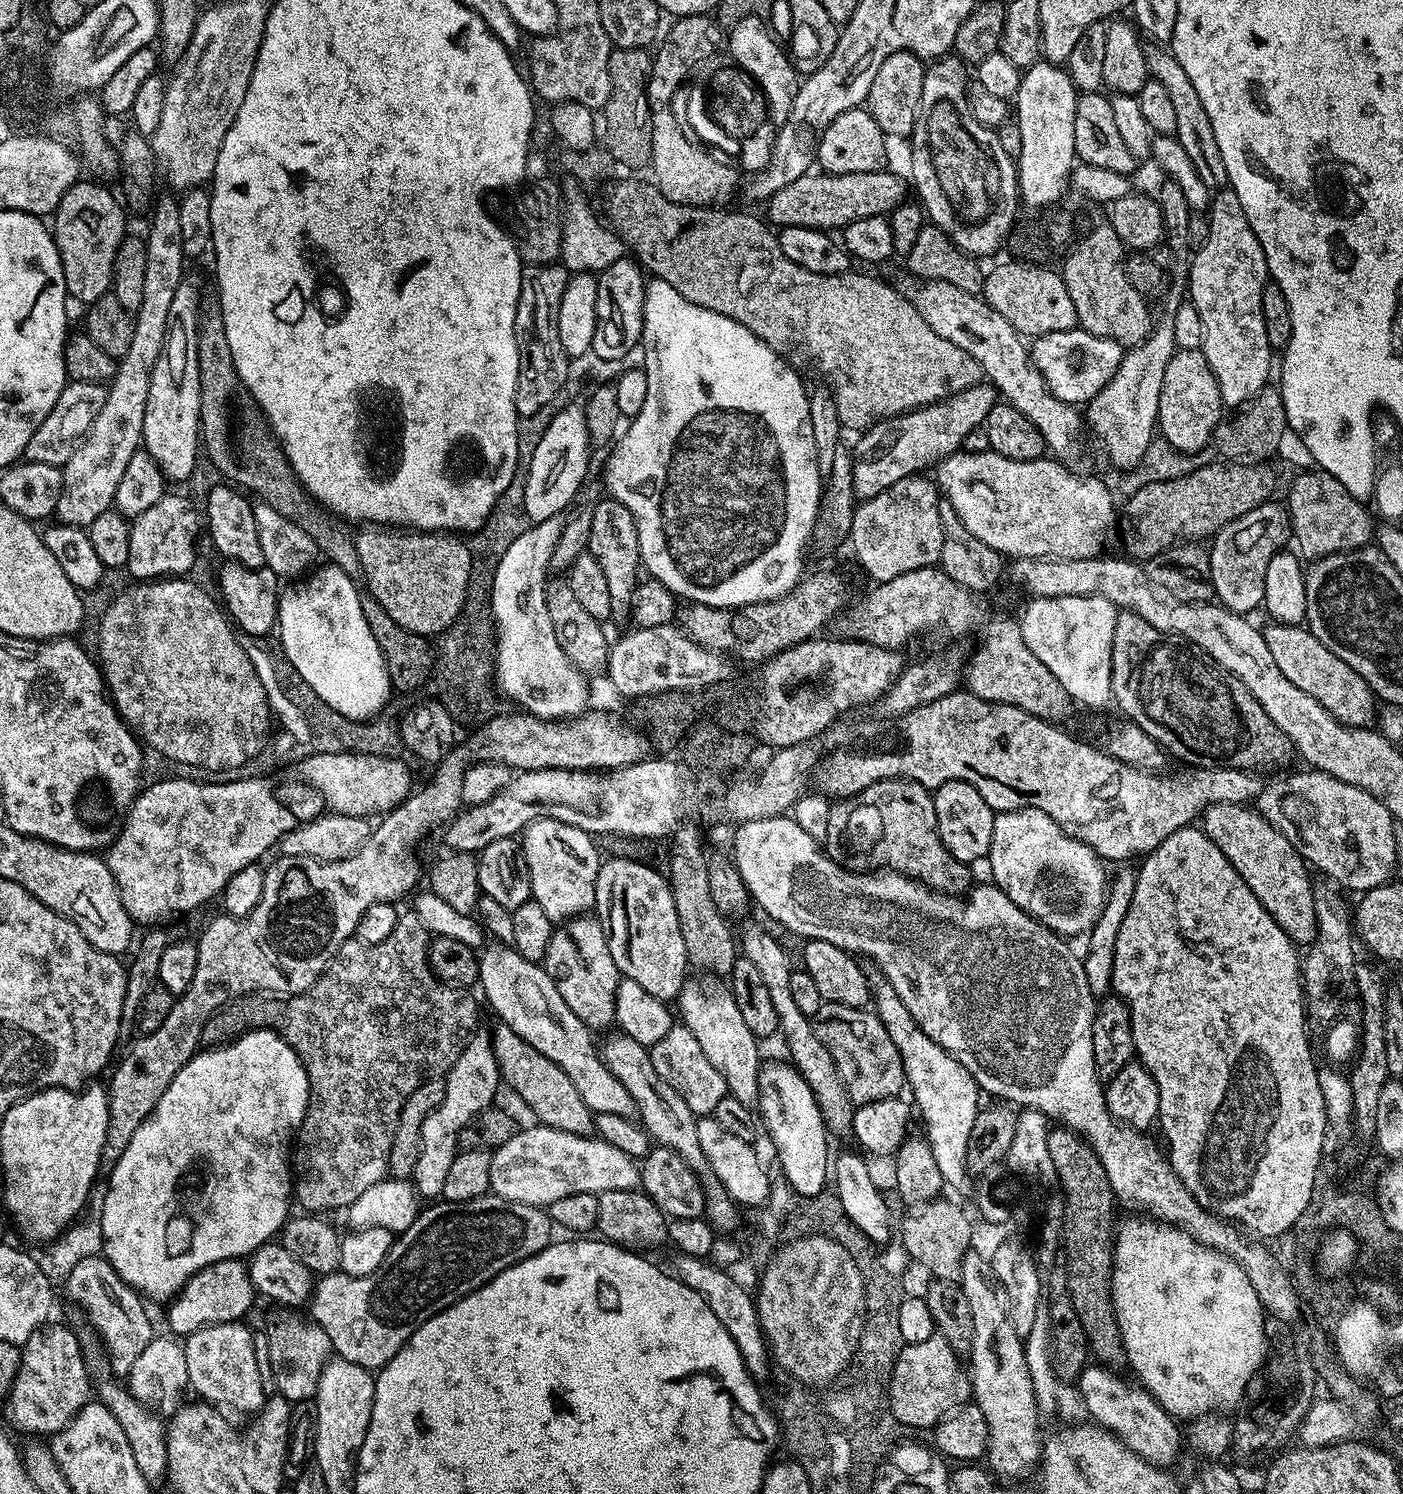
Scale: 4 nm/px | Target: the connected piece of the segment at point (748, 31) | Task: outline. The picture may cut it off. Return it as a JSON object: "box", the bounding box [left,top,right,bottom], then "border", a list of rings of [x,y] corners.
{"box":[726,15,800,125],"border":[[[759,15],[743,16],[726,36],[726,45],[734,58],[733,63],[755,79],[764,93],[768,117],[775,125],[781,125],[791,108],[791,99],[796,96],[800,85],[798,73],[787,51],[782,50],[769,30],[764,26]]]}

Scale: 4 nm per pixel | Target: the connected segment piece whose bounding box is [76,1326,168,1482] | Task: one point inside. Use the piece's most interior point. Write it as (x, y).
(146, 1433)

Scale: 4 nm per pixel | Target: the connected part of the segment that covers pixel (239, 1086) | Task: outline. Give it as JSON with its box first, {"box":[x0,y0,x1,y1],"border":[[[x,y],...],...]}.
{"box":[98,1028,308,1301],"border":[[[254,1028],[250,1032],[243,1032],[234,1040],[219,1046],[208,1046],[197,1051],[191,1060],[174,1074],[174,1082],[162,1094],[158,1106],[138,1126],[134,1138],[130,1138],[130,1146],[116,1160],[116,1165],[110,1170],[112,1176],[108,1180],[109,1192],[104,1196],[104,1205],[98,1211],[104,1239],[103,1253],[110,1266],[124,1279],[129,1286],[143,1294],[149,1301],[171,1301],[198,1270],[206,1265],[223,1260],[239,1260],[248,1258],[261,1246],[269,1243],[283,1228],[285,1220],[289,1219],[288,1207],[294,1204],[294,1137],[297,1135],[301,1122],[308,1109],[308,1075],[298,1058],[298,1054],[289,1046],[277,1032],[270,1028]]]}

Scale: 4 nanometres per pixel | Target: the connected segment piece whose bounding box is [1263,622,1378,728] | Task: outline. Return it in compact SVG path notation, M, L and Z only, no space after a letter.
M1269 623L1269 628L1263 629L1266 646L1274 658L1274 664L1302 694L1310 694L1327 712L1340 724L1349 724L1352 728L1367 728L1377 719L1378 700L1373 696L1368 683L1334 650L1326 650L1318 638L1308 631L1307 627L1299 624Z

